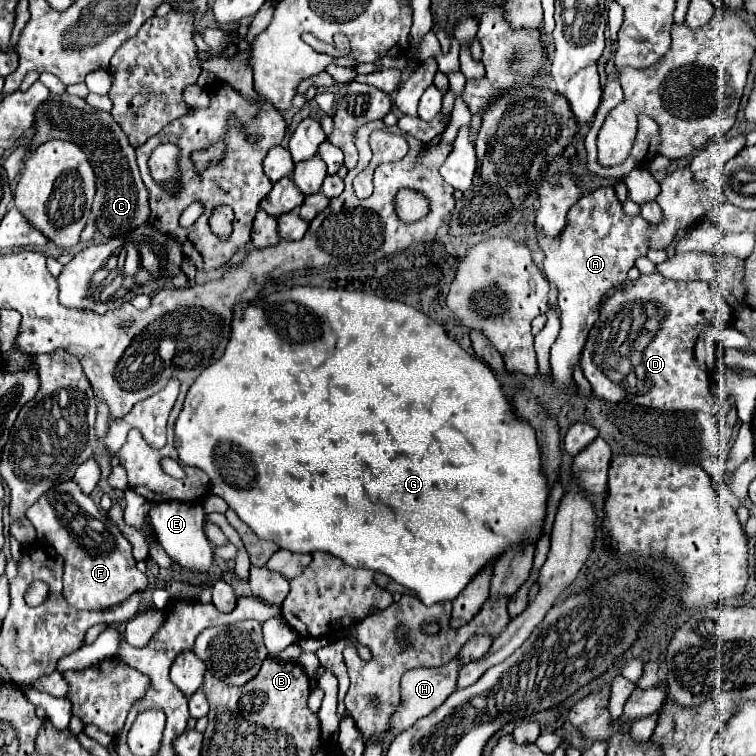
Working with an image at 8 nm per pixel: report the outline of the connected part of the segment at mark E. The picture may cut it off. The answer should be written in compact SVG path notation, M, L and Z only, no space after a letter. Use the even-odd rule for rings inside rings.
M154 502L150 508L150 522L156 534L156 540L162 544L162 548L168 552L168 556L182 566L182 570L206 576L212 568L214 554L212 554L212 544L208 542L204 534L204 510L202 504L186 504L186 502ZM198 562L198 564L194 564ZM200 570L200 572L196 572Z

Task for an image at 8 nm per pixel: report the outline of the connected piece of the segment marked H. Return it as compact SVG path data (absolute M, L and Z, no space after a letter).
M452 660L450 664L444 664L440 668L414 668L414 670L408 670L402 676L402 682L400 682L400 704L394 712L394 716L390 718L388 732L392 732L396 736L398 732L404 732L406 728L410 728L418 718L428 716L430 712L434 712L456 690L458 668L460 668L458 660Z

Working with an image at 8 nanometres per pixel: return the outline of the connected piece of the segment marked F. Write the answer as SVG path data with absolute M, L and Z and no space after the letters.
M66 480L50 488L46 496L40 496L40 500L36 500L26 510L26 518L34 524L38 538L52 544L58 550L58 554L64 556L64 598L70 606L78 610L104 610L124 602L126 596L132 596L138 588L148 586L148 576L136 568L130 542L122 536L122 532L116 526L108 522L106 514L98 510L92 498L84 494L74 480Z

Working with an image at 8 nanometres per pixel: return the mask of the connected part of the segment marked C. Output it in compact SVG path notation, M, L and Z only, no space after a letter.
M64 94L40 106L34 122L34 134L30 138L32 138L30 140L32 150L42 142L62 138L78 144L90 156L90 164L96 176L96 196L92 204L92 218L96 222L98 232L104 238L124 236L148 222L150 218L148 190L144 188L144 182L140 178L134 148L126 140L126 134L122 132L122 128L110 116L110 112L90 106L84 98Z

